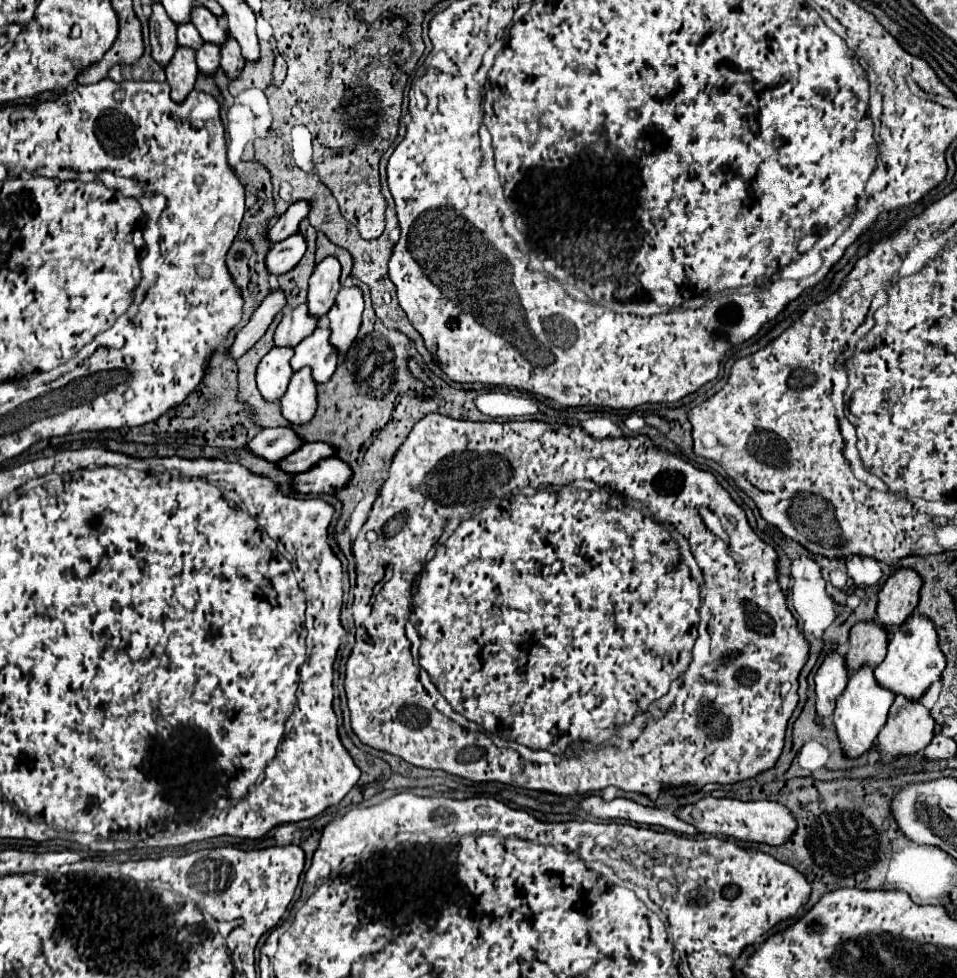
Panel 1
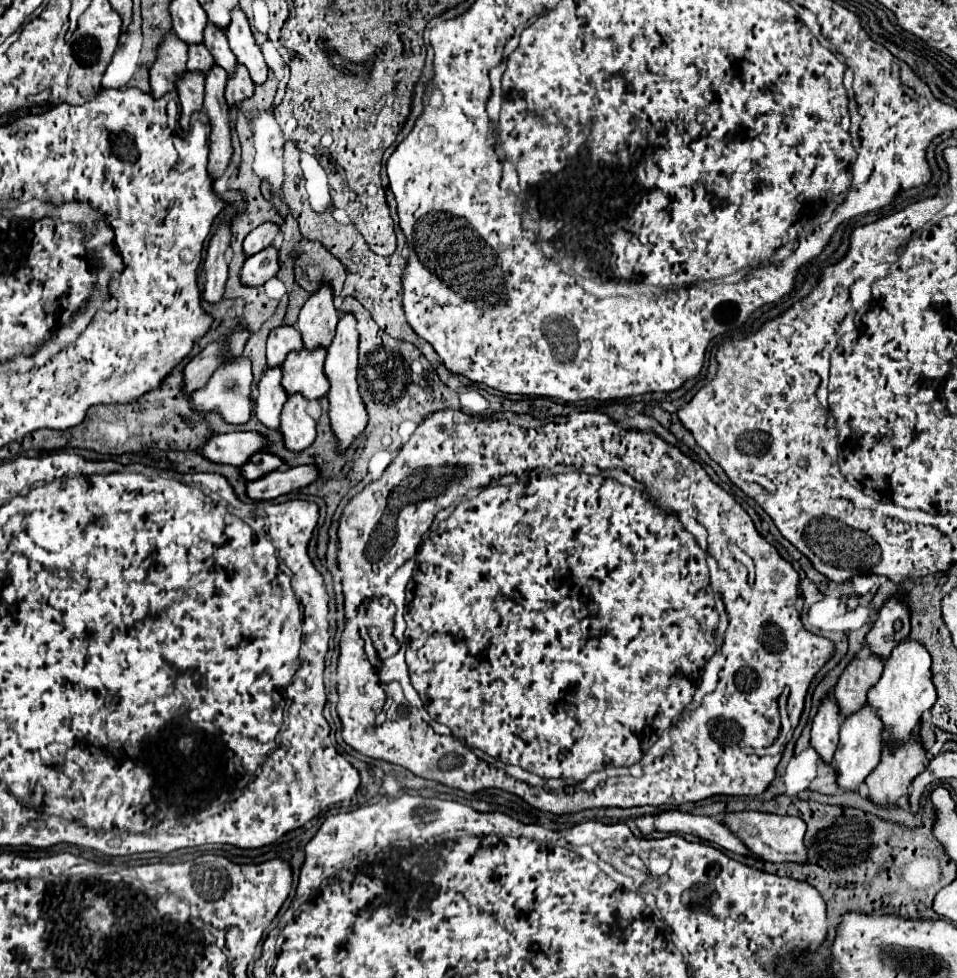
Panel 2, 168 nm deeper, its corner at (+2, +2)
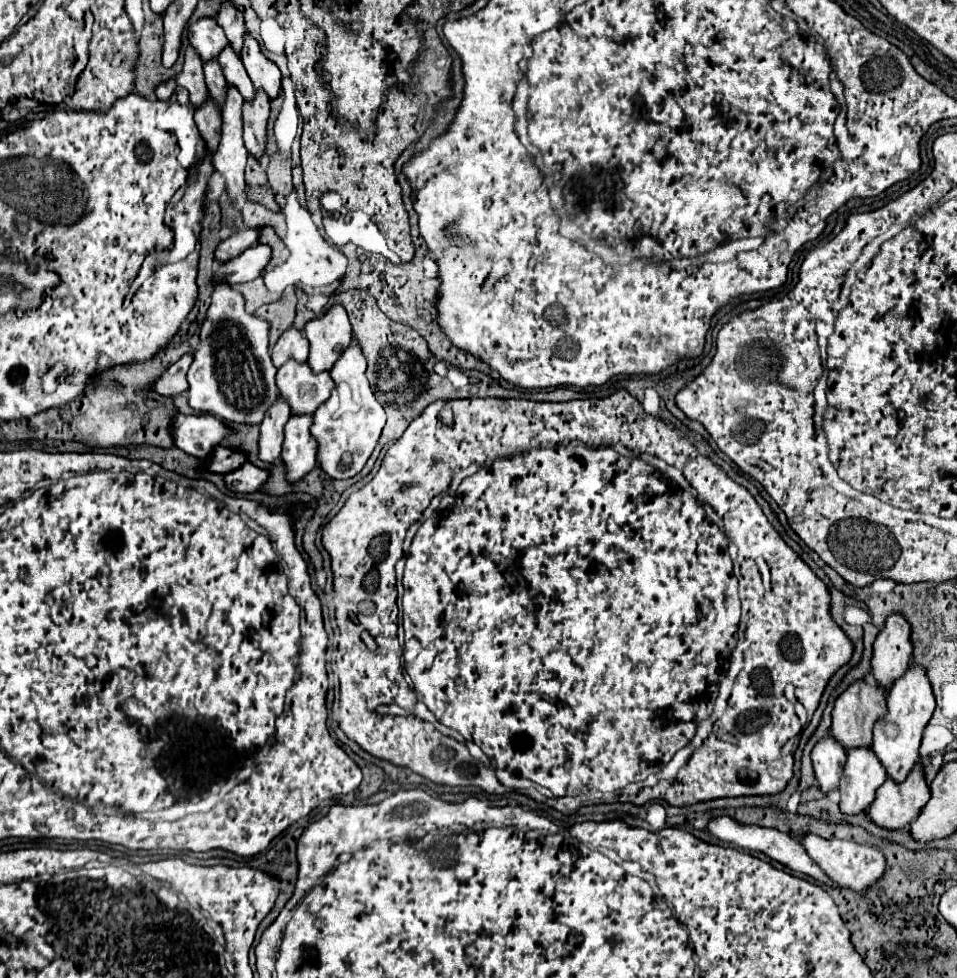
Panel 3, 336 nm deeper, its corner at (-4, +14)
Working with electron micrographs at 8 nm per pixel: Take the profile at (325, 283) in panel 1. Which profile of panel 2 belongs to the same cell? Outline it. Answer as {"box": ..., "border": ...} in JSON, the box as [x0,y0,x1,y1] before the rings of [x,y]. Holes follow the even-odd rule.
{"box":[297,284,339,350],"border":[[[323,284],[301,308],[297,330],[301,332],[307,350],[325,348],[335,338],[335,326],[339,322],[339,312],[333,306],[333,292],[329,284]]]}

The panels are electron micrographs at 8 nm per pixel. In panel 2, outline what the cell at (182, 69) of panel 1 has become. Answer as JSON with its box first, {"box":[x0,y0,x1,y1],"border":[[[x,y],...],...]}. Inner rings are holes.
{"box":[177,72,203,132],"border":[[[187,72],[179,82],[177,82],[177,92],[179,92],[179,100],[181,100],[181,128],[183,132],[189,130],[189,122],[191,122],[191,114],[203,110],[203,74],[195,74],[195,72]]]}

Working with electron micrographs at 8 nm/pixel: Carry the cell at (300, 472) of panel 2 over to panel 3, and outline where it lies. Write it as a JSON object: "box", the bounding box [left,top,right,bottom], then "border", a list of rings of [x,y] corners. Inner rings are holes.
{"box":[225,462,269,492],"border":[[[245,462],[245,466],[241,466],[239,470],[225,474],[227,488],[233,490],[233,492],[255,492],[267,480],[269,480],[269,470],[259,468],[251,462]]]}

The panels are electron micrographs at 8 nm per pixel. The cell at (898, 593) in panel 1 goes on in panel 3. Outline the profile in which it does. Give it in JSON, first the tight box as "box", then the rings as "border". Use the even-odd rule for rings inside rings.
{"box":[871,612,911,688],"border":[[[893,612],[885,620],[881,632],[877,634],[873,642],[873,658],[871,668],[881,682],[887,688],[893,684],[893,678],[899,678],[911,660],[911,626],[905,620],[905,616]]]}

